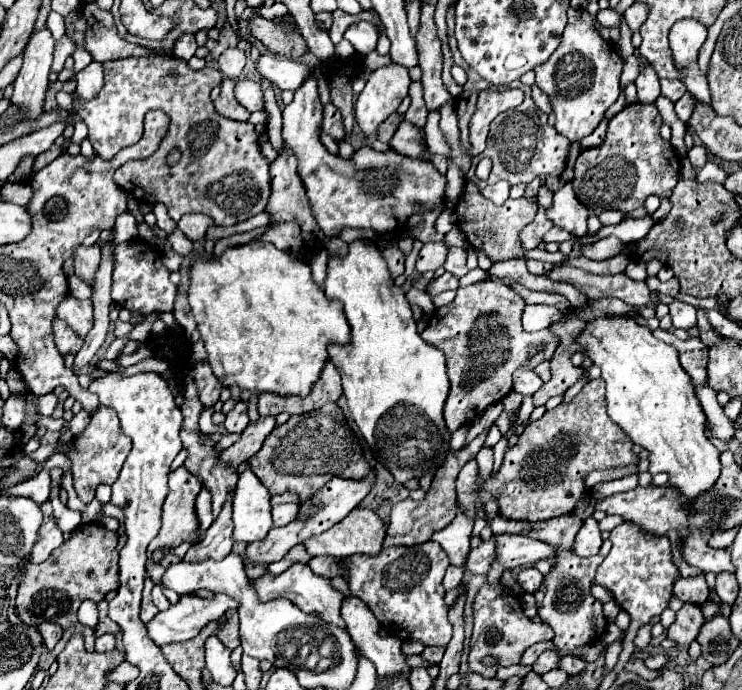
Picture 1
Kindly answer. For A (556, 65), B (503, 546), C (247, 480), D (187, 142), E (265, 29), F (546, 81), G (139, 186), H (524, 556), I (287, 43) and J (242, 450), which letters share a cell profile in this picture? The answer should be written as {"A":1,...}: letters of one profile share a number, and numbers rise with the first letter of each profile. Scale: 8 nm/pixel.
{"A":1,"B":2,"C":3,"D":4,"E":5,"F":1,"G":4,"H":2,"I":5,"J":6}

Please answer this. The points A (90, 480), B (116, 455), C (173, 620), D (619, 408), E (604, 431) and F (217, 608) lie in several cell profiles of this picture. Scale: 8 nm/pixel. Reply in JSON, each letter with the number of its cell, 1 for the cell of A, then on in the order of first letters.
{"A":1,"B":1,"C":2,"D":3,"E":4,"F":2}

